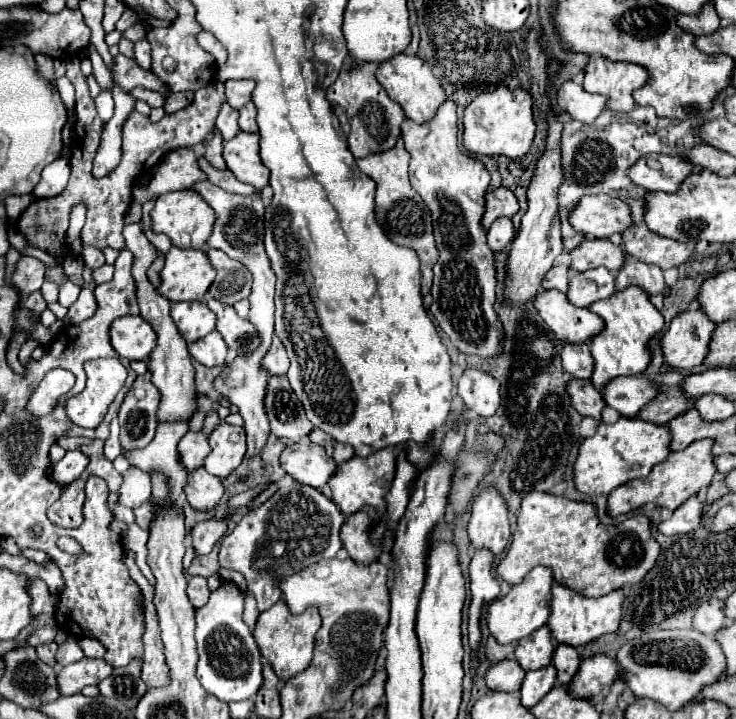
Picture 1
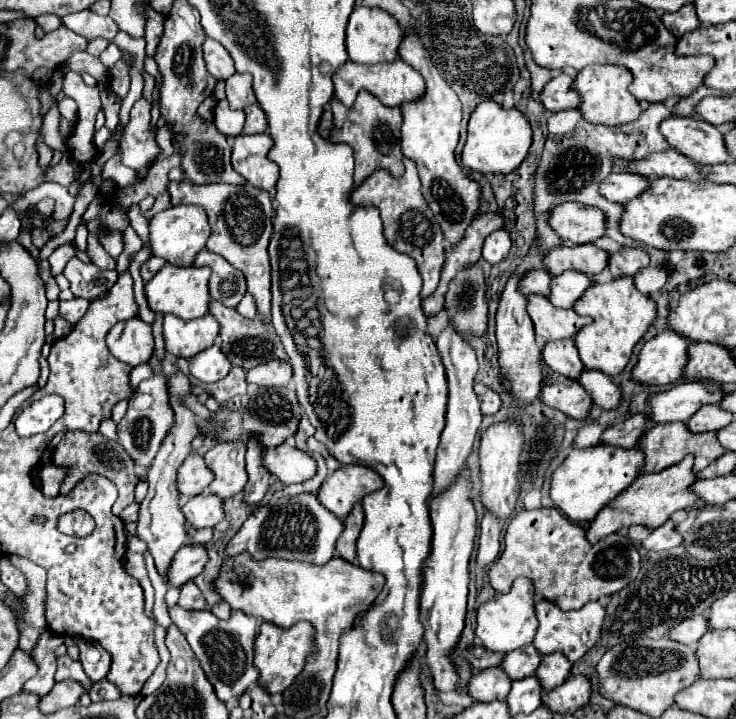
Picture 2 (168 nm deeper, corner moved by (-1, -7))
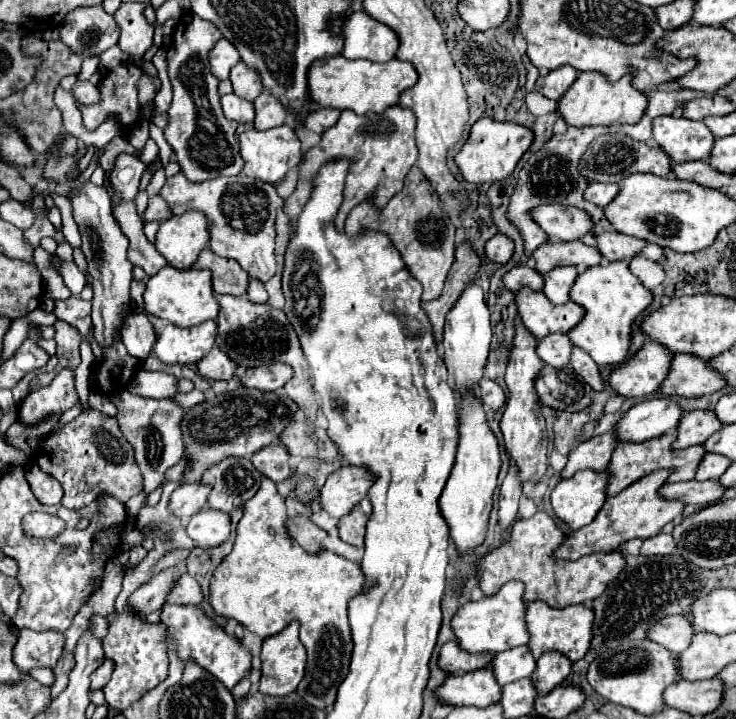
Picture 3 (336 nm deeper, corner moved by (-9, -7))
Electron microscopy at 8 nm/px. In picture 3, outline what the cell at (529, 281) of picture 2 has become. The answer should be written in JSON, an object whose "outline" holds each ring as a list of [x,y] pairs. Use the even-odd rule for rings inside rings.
{"outline":[[[517,266],[513,270],[509,270],[505,276],[503,276],[503,284],[513,290],[513,292],[519,292],[523,286],[529,286],[531,290],[537,290],[541,292],[543,290],[543,276],[539,272],[535,272],[535,268],[529,268],[529,266]]]}

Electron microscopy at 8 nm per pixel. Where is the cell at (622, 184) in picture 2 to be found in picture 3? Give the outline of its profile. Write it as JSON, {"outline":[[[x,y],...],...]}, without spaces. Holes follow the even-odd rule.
{"outline":[[[591,182],[589,184],[589,188],[587,188],[587,192],[585,192],[585,196],[587,196],[587,200],[591,200],[593,204],[597,204],[597,206],[607,206],[617,194],[619,194],[619,190],[621,190],[621,186],[619,184],[601,184],[601,182]]]}

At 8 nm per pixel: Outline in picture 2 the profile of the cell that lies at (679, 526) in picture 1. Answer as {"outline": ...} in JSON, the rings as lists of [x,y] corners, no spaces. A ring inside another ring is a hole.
{"outline":[[[671,520],[651,530],[651,534],[641,542],[641,546],[647,550],[669,550],[679,544],[681,544],[681,536],[675,532],[675,524]]]}

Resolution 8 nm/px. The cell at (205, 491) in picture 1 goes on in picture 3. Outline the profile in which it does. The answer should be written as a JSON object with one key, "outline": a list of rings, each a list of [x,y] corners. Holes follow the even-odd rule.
{"outline":[[[203,508],[191,516],[187,524],[187,534],[197,542],[197,546],[219,546],[229,538],[231,516],[213,508]]]}

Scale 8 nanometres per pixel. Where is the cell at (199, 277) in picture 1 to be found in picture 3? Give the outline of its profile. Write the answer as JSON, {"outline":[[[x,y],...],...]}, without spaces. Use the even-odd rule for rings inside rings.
{"outline":[[[173,266],[161,268],[155,276],[147,280],[145,288],[145,310],[147,314],[179,324],[183,328],[197,326],[207,320],[215,320],[219,312],[219,304],[213,296],[211,286],[211,270],[177,270]]]}

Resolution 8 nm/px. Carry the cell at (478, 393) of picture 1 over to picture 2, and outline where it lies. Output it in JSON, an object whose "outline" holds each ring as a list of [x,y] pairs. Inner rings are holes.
{"outline":[[[477,382],[477,384],[475,384],[475,394],[477,394],[479,402],[481,402],[481,412],[483,412],[483,416],[497,414],[499,406],[501,406],[501,398],[499,398],[497,392],[493,392],[493,390],[487,388],[485,384]]]}

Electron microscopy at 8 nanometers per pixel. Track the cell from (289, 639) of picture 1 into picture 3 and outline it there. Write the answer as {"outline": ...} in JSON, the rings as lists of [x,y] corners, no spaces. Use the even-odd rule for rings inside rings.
{"outline":[[[291,622],[279,634],[267,636],[261,648],[261,682],[263,694],[287,696],[297,690],[307,664],[305,646],[299,640],[299,624]]]}

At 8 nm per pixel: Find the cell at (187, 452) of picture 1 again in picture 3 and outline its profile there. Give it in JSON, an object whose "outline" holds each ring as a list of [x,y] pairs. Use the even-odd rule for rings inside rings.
{"outline":[[[201,480],[199,482],[187,482],[187,484],[181,484],[173,494],[171,494],[171,500],[169,500],[169,508],[175,516],[179,518],[189,518],[193,516],[195,512],[199,512],[201,508],[205,508],[207,504],[207,498],[211,494],[211,484],[203,484]]]}

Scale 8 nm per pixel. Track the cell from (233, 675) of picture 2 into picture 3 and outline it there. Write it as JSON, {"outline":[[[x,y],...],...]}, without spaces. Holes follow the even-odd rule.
{"outline":[[[165,604],[161,622],[167,626],[167,644],[177,640],[177,654],[183,662],[193,658],[201,668],[211,672],[217,680],[225,684],[227,690],[233,690],[243,678],[249,676],[251,670],[251,652],[243,646],[237,636],[231,636],[221,628],[215,620],[211,620],[199,606],[175,606]]]}

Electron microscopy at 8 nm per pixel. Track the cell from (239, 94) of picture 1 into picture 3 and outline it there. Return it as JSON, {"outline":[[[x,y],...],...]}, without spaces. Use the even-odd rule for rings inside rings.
{"outline":[[[241,62],[237,64],[237,68],[231,68],[231,82],[233,82],[233,92],[249,102],[253,102],[263,92],[259,76]]]}

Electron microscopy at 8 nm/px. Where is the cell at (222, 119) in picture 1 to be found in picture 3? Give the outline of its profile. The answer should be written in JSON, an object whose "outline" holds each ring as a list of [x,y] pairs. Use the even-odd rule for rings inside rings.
{"outline":[[[235,94],[221,96],[221,106],[223,106],[223,112],[225,112],[227,120],[235,120],[239,124],[249,124],[255,118],[253,104],[247,102],[247,100],[241,100]]]}

